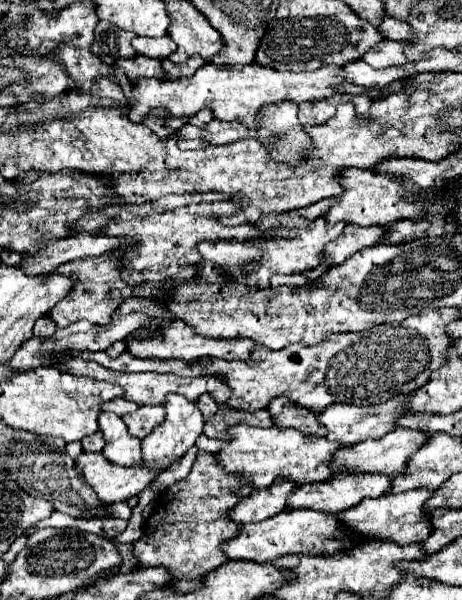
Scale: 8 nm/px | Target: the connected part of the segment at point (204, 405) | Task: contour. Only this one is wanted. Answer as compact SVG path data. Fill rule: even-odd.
M203 394L201 398L197 398L199 410L201 410L203 416L205 416L203 434L207 434L209 438L225 438L225 440L229 440L229 434L227 434L229 421L230 427L243 423L243 421L249 420L249 415L247 414L249 412L236 411L233 409L231 409L230 412L228 405L215 403L215 400L213 400L209 394Z

